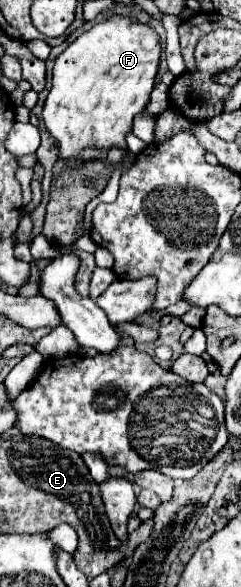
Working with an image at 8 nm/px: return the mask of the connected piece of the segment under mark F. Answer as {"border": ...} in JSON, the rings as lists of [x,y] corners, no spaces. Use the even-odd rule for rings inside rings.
{"border":[[[109,17],[97,23],[93,29],[81,33],[57,59],[53,67],[53,85],[43,103],[41,119],[47,133],[55,139],[59,159],[79,157],[83,149],[123,149],[127,151],[125,137],[133,129],[133,119],[147,109],[155,75],[161,59],[161,39],[149,27],[127,17]]]}

